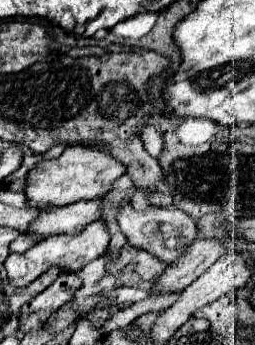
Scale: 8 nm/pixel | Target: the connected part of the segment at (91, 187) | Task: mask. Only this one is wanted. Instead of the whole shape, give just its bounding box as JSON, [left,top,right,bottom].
[25,147,125,207]

